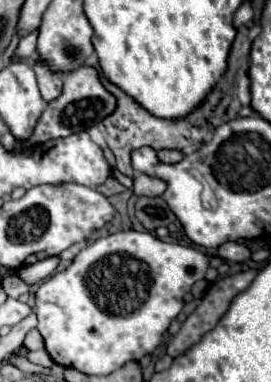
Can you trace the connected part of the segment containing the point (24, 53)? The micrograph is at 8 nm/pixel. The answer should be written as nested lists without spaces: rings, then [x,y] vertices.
[[[37,29],[33,33],[29,33],[29,37],[23,37],[19,47],[17,47],[17,57],[19,59],[31,59],[35,55],[37,49]]]

